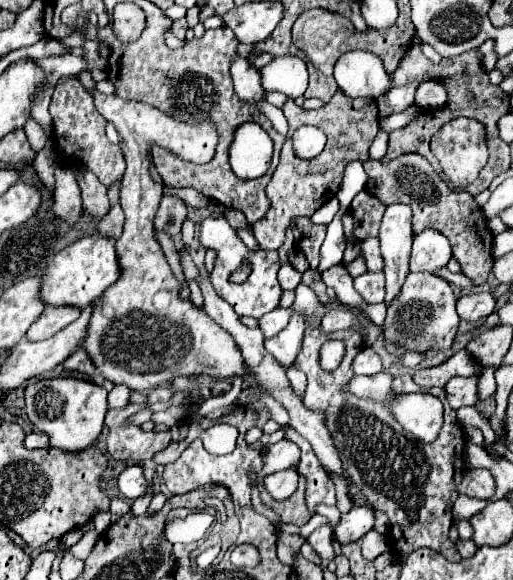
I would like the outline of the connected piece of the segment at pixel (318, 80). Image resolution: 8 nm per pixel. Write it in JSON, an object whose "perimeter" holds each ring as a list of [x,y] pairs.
{"perimeter":[[[310,64],[310,86],[304,92],[304,98],[320,98],[324,104],[330,102],[334,92],[338,90],[332,76],[324,76],[322,72],[316,72],[316,68]]]}

